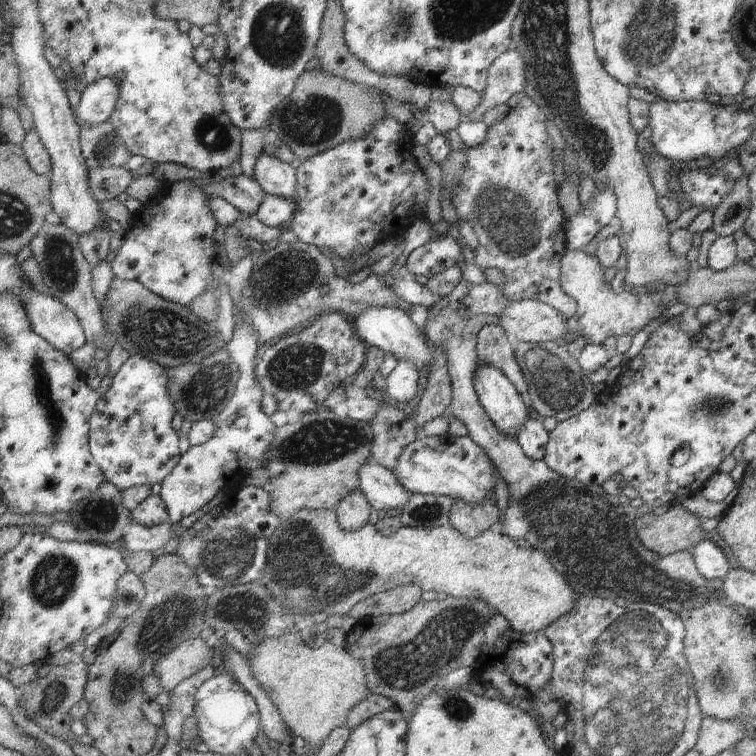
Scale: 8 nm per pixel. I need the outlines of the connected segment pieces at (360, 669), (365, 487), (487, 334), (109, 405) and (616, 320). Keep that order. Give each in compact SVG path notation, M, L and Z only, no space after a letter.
M297 629L287 630L279 638L267 638L254 646L253 654L247 658L255 680L279 708L291 733L305 739L315 750L331 736L332 730L344 726L349 710L371 693L365 666L348 648L335 646L329 639L315 646Z
M371 459L361 466L359 478L361 490L380 513L393 508L403 510L411 502L413 493L397 480L394 471L375 460Z
M487 324L478 333L477 352L481 364L499 368L524 396L525 402L531 406L529 386L513 352L514 341L499 325Z
M130 356L112 378L108 391L97 403L90 425L90 450L107 481L125 492L143 484L162 483L180 462L179 437L173 428L176 406L169 396L169 374L151 358Z
M583 249L568 250L562 260L561 286L573 300L577 301L576 317L578 325L588 344L601 344L605 338L613 336L633 336L647 322L655 320L663 312L662 292L638 292L623 290L616 294L603 280L604 269L595 256Z

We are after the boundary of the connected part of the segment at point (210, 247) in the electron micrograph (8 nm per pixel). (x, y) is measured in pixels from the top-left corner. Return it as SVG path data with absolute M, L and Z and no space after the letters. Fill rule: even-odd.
M189 179L164 185L155 198L143 205L139 214L133 214L137 218L132 218L132 228L126 230L124 243L118 248L111 264L116 276L128 281L139 281L151 292L181 306L188 307L193 300L203 296L215 282L212 265L217 254L213 236L217 232L218 222L209 206L209 198L205 190Z

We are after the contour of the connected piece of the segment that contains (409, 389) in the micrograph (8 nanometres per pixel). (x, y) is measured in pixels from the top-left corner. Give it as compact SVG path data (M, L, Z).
M409 360L398 362L386 378L386 392L398 402L411 402L421 392L421 374Z

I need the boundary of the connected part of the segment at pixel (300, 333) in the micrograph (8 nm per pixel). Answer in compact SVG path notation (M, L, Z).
M327 312L275 343L264 345L256 368L257 380L264 394L275 396L279 402L280 415L291 410L303 415L324 410L331 392L347 386L363 369L368 360L367 350L350 317L341 312Z

